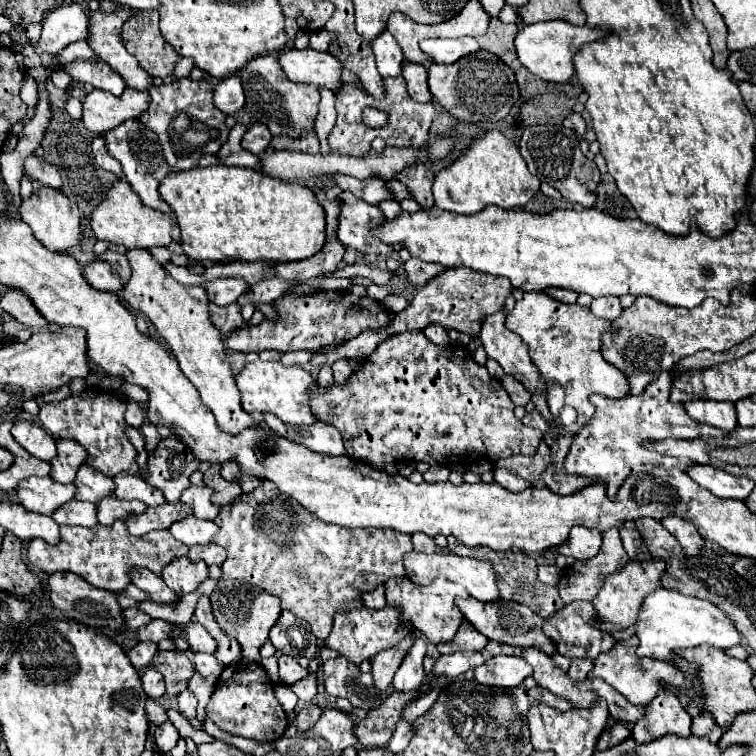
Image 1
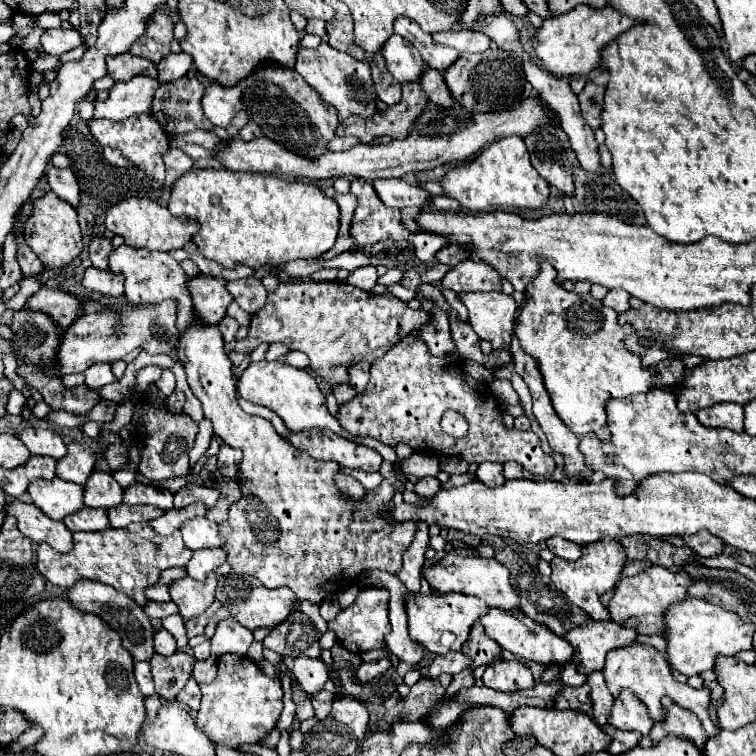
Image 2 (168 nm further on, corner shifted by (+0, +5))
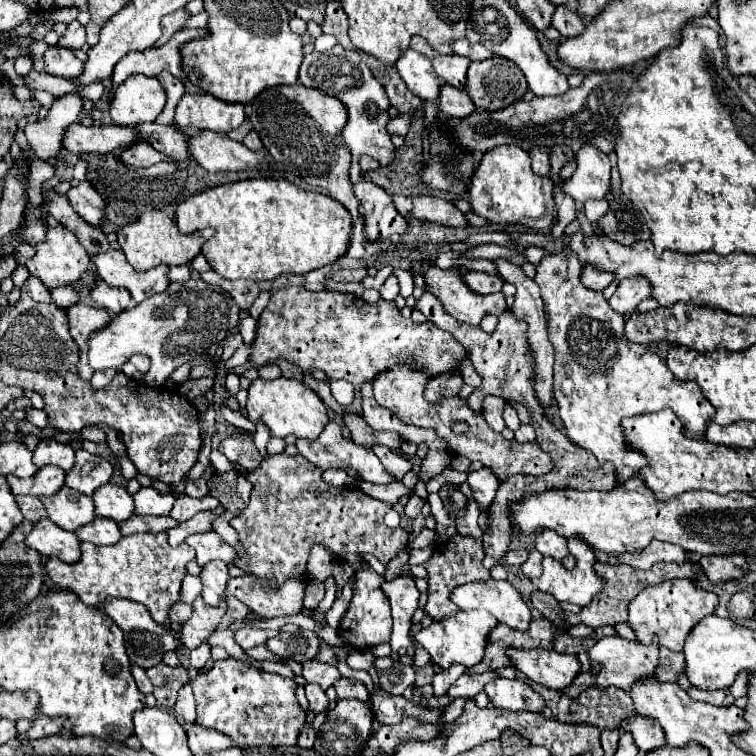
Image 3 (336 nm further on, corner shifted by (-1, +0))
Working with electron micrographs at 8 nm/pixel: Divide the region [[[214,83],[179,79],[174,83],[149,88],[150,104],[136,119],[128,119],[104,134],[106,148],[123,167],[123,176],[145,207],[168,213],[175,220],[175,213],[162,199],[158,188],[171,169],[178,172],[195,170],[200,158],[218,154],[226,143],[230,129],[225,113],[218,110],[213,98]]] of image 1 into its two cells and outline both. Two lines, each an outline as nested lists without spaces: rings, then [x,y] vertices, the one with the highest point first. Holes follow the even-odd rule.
[[[185,78],[160,87],[152,84],[149,88],[150,104],[137,118],[143,127],[156,134],[171,169],[178,169],[178,172],[195,170],[200,158],[218,154],[226,143],[230,132],[226,125],[227,115],[214,104],[213,86],[209,81]]]
[[[136,118],[128,119],[122,122],[120,126],[113,128],[112,131],[107,131],[107,134],[104,134],[104,139],[110,155],[120,162],[120,166],[123,167],[124,179],[128,180],[141,203],[145,207],[168,213],[174,221],[176,217],[174,211],[162,199],[158,191],[161,181],[168,175],[171,168],[164,157],[164,152],[161,151],[161,145],[156,134],[149,131],[147,127],[143,127]]]

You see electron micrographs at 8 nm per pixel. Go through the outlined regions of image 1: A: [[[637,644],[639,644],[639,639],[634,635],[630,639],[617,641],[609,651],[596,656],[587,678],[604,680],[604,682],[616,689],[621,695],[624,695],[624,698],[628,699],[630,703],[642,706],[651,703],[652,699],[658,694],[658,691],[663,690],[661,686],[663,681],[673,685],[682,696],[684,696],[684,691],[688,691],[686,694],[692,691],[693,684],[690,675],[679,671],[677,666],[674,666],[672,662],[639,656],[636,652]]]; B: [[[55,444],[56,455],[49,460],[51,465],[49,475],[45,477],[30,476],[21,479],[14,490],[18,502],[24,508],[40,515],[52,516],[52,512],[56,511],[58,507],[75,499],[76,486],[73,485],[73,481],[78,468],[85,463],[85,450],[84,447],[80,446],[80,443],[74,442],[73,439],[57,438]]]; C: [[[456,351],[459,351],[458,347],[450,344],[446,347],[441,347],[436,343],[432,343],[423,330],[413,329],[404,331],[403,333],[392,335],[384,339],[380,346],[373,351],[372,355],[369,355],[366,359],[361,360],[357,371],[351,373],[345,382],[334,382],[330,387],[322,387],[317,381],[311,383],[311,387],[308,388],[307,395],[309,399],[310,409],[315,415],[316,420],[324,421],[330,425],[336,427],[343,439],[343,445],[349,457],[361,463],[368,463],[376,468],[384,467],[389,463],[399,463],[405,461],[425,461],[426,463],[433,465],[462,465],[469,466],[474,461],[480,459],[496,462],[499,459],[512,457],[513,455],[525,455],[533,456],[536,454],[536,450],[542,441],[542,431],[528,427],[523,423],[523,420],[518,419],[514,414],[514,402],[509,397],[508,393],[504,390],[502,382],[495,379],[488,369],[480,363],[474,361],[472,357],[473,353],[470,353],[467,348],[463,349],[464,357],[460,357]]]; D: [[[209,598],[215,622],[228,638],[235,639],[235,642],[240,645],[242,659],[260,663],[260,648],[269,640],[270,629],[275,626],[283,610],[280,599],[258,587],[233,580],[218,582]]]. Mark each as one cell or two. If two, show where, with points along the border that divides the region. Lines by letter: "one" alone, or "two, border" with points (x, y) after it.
A: one
B: two, border (48, 475), (58, 482), (72, 483)
C: one
D: one

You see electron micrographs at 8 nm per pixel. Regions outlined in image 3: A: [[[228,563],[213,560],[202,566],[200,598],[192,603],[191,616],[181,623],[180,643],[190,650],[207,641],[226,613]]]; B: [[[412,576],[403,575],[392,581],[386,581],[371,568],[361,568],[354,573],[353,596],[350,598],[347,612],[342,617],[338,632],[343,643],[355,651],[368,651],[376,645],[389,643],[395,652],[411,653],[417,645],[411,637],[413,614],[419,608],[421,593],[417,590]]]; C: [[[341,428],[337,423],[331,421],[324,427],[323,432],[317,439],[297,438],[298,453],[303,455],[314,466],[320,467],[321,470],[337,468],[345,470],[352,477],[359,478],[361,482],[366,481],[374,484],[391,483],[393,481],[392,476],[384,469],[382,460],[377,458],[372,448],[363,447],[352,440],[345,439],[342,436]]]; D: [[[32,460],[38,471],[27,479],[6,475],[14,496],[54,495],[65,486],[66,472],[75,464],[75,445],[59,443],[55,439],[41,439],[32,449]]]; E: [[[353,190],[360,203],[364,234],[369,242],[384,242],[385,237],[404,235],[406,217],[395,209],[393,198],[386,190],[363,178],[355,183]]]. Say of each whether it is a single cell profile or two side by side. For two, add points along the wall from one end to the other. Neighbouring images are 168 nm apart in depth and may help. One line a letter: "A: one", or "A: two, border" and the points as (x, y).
A: two, border (200, 598), (213, 606), (222, 598), (224, 599)
B: two, border (385, 580), (381, 584), (380, 589), (388, 600), (391, 614), (389, 642)
C: one
D: two, border (38, 468), (45, 464), (53, 464), (66, 471)
E: one

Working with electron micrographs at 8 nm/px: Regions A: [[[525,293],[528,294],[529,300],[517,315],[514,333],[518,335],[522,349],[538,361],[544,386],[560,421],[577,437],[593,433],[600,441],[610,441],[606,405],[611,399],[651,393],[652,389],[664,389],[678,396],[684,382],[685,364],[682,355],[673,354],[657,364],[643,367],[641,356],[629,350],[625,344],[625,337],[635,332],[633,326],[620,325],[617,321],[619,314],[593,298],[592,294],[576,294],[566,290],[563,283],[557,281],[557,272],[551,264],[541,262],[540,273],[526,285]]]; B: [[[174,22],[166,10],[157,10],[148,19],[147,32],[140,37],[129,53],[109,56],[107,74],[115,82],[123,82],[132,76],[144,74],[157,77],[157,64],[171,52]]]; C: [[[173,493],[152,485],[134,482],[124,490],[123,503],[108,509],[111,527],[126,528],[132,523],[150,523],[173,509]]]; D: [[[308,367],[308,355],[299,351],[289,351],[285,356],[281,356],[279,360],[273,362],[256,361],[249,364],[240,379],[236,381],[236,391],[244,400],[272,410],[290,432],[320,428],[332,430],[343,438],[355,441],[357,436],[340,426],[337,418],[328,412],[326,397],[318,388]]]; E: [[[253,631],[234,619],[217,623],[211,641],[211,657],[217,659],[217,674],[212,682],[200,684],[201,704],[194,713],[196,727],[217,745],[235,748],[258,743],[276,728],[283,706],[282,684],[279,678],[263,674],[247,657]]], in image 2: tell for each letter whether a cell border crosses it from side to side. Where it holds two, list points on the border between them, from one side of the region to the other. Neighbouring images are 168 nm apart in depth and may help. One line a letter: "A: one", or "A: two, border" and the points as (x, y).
A: one
B: two, border (129, 53), (147, 57), (156, 64)
C: two, border (123, 503), (150, 504), (165, 510)
D: two, border (277, 361), (292, 365), (306, 369)
E: two, border (246, 656), (227, 652), (216, 658)

